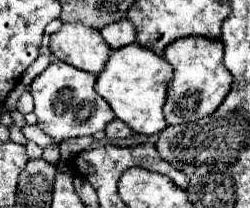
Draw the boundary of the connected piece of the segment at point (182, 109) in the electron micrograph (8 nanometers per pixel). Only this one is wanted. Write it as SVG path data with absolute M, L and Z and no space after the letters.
M187 37L171 43L163 57L173 67L173 77L167 87L165 121L167 125L183 125L211 115L227 97L231 89L231 73L223 65L223 43L203 37Z

